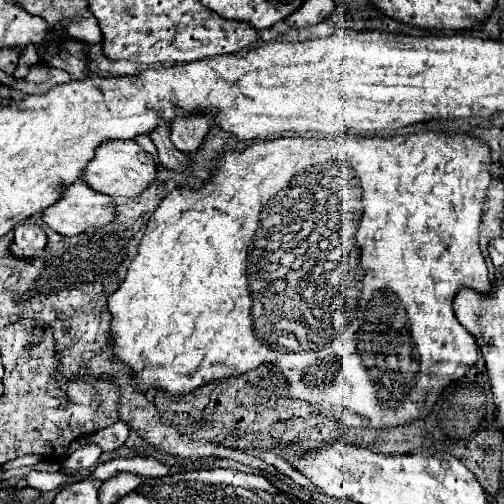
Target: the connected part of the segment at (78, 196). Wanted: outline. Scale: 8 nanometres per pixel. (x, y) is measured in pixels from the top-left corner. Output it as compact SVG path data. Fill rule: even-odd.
M83 181L61 191L61 199L41 215L45 225L61 235L77 235L113 221L115 203L111 197L93 191Z

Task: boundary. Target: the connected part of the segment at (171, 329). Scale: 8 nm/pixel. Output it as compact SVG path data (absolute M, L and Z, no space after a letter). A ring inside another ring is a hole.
M421 131L421 133L415 133L415 135L403 135L403 137L397 135L397 137L387 137L387 139L383 139L383 137L361 137L361 135L349 135L349 133L335 135L335 137L325 137L325 139L279 137L279 139L271 139L271 141L259 141L255 145L247 147L243 153L225 151L221 157L217 157L217 169L211 171L211 177L199 189L187 187L187 185L177 187L165 199L161 199L159 207L153 211L153 215L147 223L147 231L145 231L145 235L139 243L137 257L133 259L133 263L127 271L127 279L109 297L107 307L113 315L113 321L111 321L113 349L115 349L119 359L123 359L129 367L133 367L137 383L143 391L149 389L149 387L157 387L157 389L165 389L169 395L191 393L193 387L197 389L197 387L201 387L201 383L231 377L231 375L241 375L245 371L251 371L251 369L259 367L261 363L277 363L279 371L283 371L283 377L287 379L285 397L307 401L321 415L341 419L341 423L345 427L391 427L391 425L401 425L409 419L421 419L431 411L431 407L435 405L441 389L445 385L449 385L451 381L461 379L465 375L467 367L471 367L479 361L479 349L477 349L475 337L469 331L465 331L465 327L461 327L461 323L457 321L455 311L453 311L453 299L455 299L455 295L461 287L473 287L481 293L489 293L489 289L491 289L491 281L487 277L487 265L485 265L485 259L483 259L481 249L479 249L479 229L481 229L481 221L483 221L483 205L485 205L485 199L487 199L487 193L489 193L489 183L491 183L489 167L491 167L491 151L489 151L489 145L485 141L481 141L481 139L477 139L469 133L447 133L447 131ZM311 317L315 319L315 325L307 323L307 321L311 321Z

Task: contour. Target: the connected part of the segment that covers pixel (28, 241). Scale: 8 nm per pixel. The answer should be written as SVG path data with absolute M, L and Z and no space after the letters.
M21 223L15 227L15 243L25 257L35 257L47 243L43 229L35 223Z

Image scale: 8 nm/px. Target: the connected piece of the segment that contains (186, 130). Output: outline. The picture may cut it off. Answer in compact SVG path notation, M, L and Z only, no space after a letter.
M177 115L171 127L171 141L179 151L195 151L207 135L209 121L205 115Z

